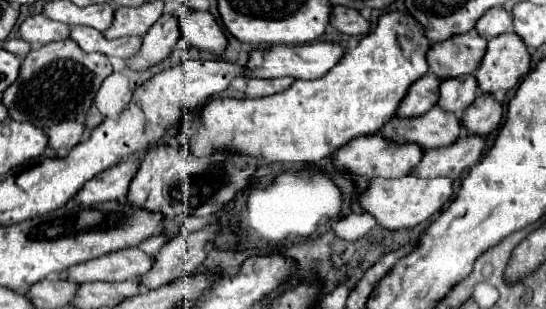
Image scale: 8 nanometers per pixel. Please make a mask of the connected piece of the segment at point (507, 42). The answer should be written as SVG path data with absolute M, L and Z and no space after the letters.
M514 32L488 40L486 54L476 72L478 88L484 94L516 88L530 72L530 54Z

